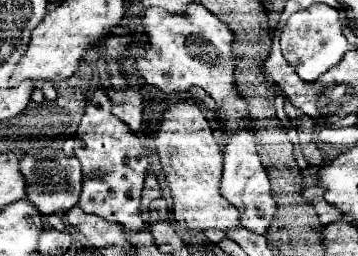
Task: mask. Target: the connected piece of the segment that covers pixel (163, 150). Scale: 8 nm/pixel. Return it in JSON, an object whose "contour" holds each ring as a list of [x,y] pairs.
{"contour":[[[179,102],[171,106],[163,114],[155,146],[171,188],[173,220],[177,220],[179,226],[189,230],[209,230],[209,228],[227,230],[241,226],[239,222],[241,212],[235,210],[235,206],[229,204],[219,192],[223,152],[219,144],[213,140],[213,130],[197,104]]]}

